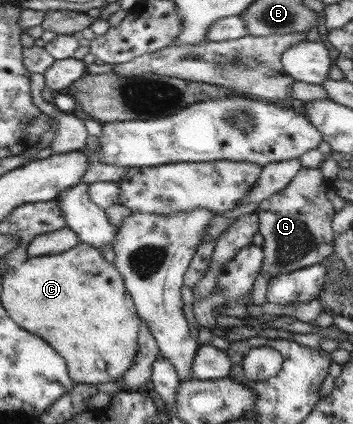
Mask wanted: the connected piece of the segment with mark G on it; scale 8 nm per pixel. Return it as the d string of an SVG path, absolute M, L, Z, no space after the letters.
M300 167L282 190L257 204L258 234L263 238L263 262L259 273L270 280L280 274L323 264L324 259L332 255L331 220L335 211L325 196L327 188L332 188L332 181L324 178L319 168Z

